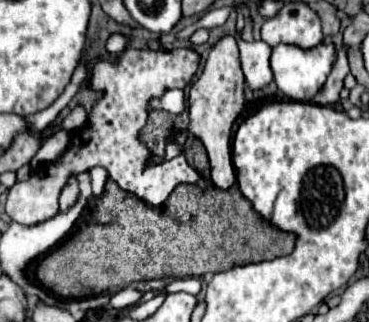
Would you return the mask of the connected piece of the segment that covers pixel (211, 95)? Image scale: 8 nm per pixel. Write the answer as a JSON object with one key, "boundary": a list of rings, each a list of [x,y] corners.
{"boundary":[[[225,36],[209,52],[203,72],[189,92],[189,132],[203,142],[211,164],[211,180],[221,190],[227,190],[235,182],[235,170],[231,162],[231,128],[247,108],[243,82],[245,78],[241,72],[237,42],[233,36]]]}

